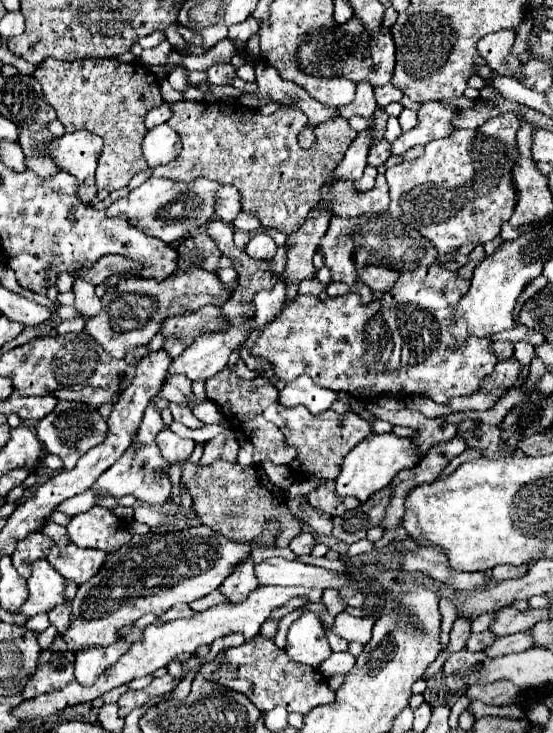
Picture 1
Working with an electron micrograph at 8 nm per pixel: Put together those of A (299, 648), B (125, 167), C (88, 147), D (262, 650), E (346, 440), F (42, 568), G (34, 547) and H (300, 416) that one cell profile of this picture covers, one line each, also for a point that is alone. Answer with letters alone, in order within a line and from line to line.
A
B
C
D
E H
F
G

